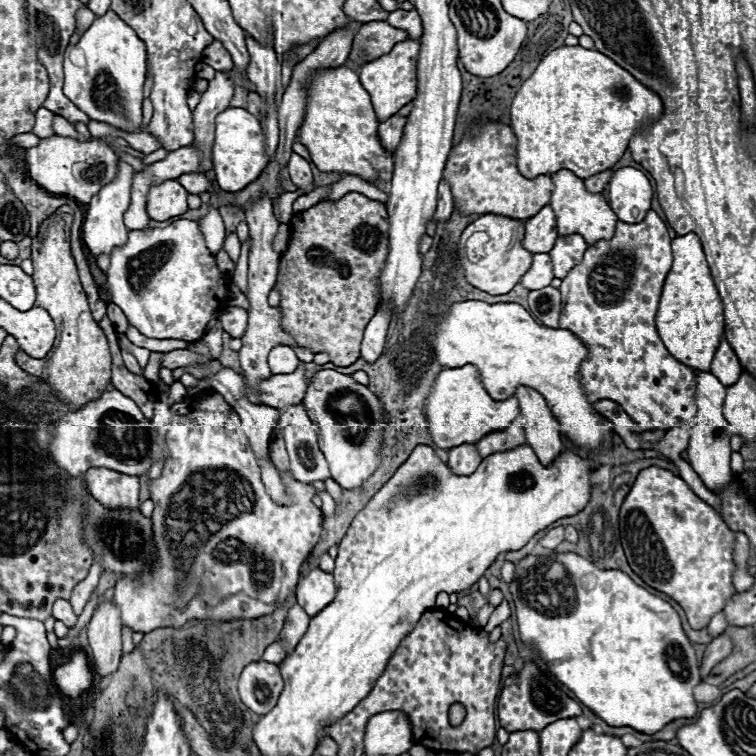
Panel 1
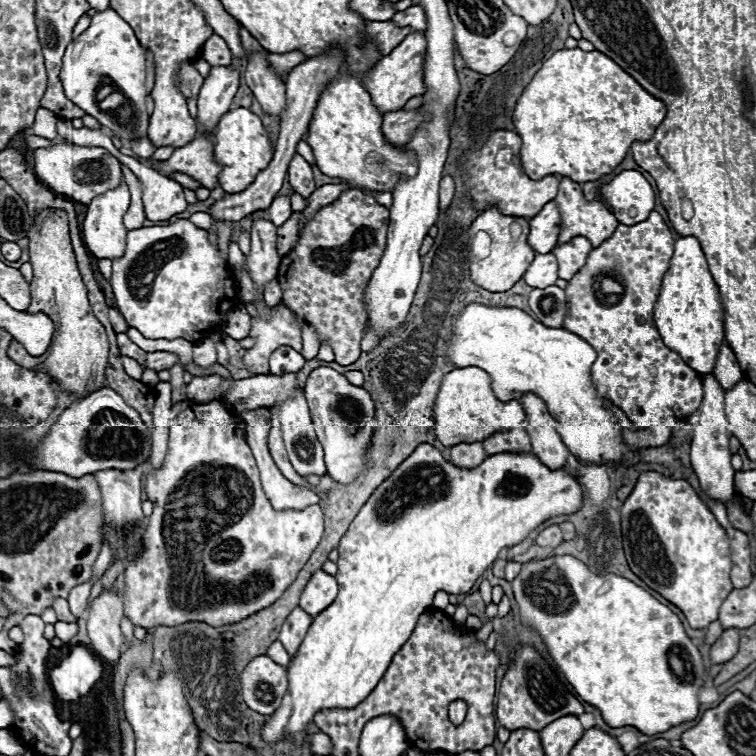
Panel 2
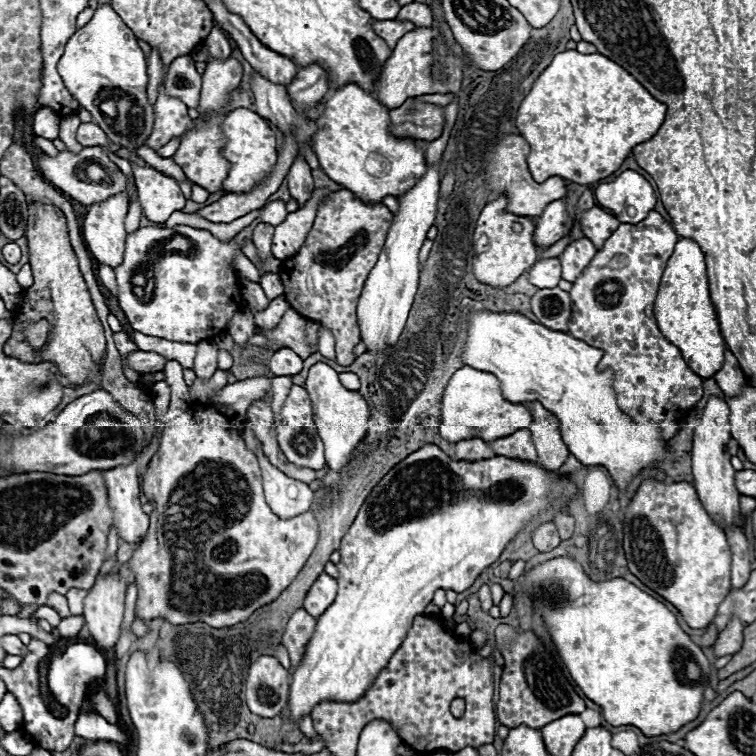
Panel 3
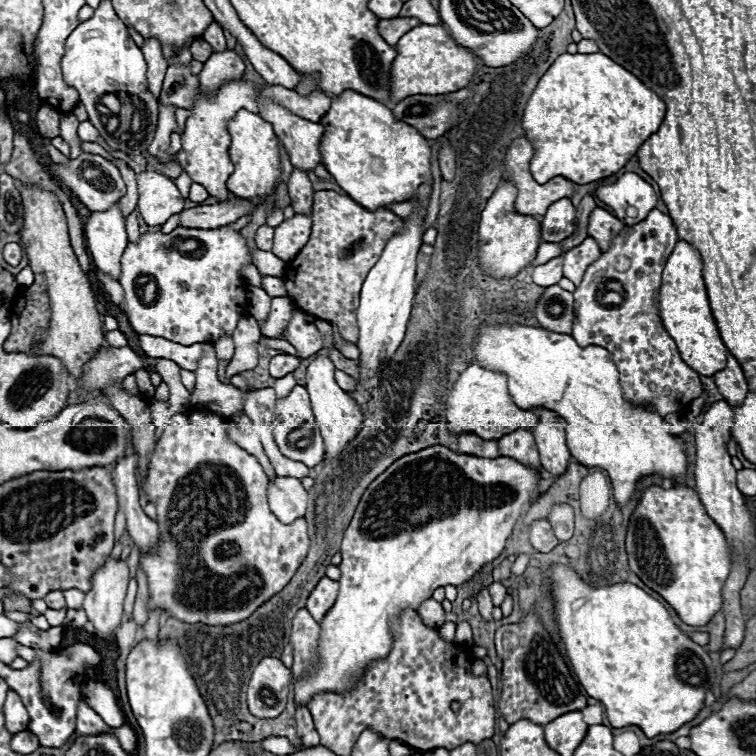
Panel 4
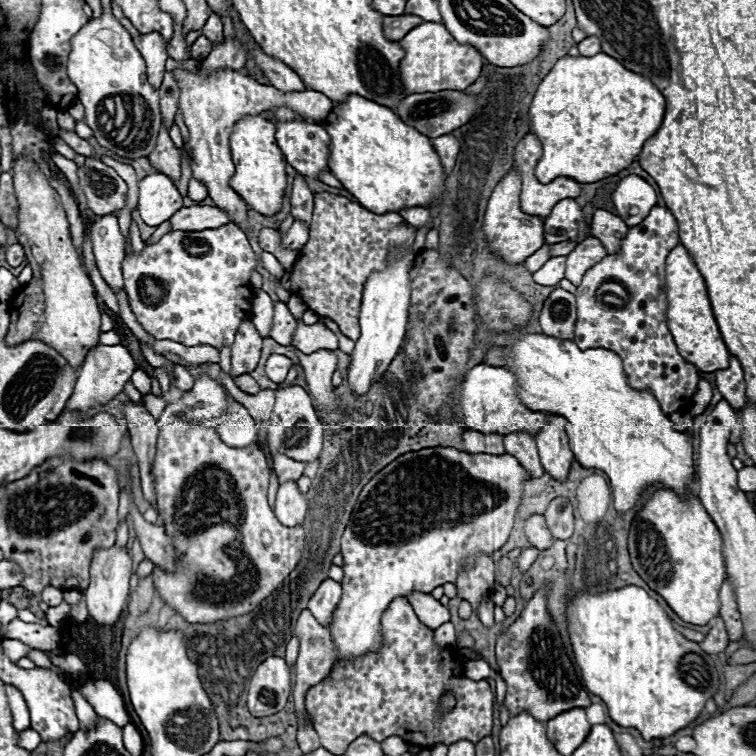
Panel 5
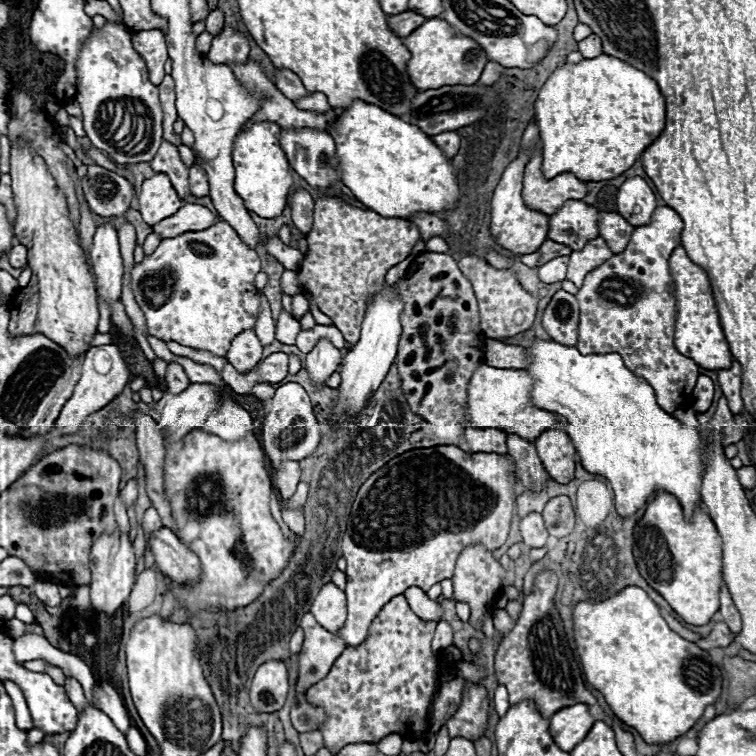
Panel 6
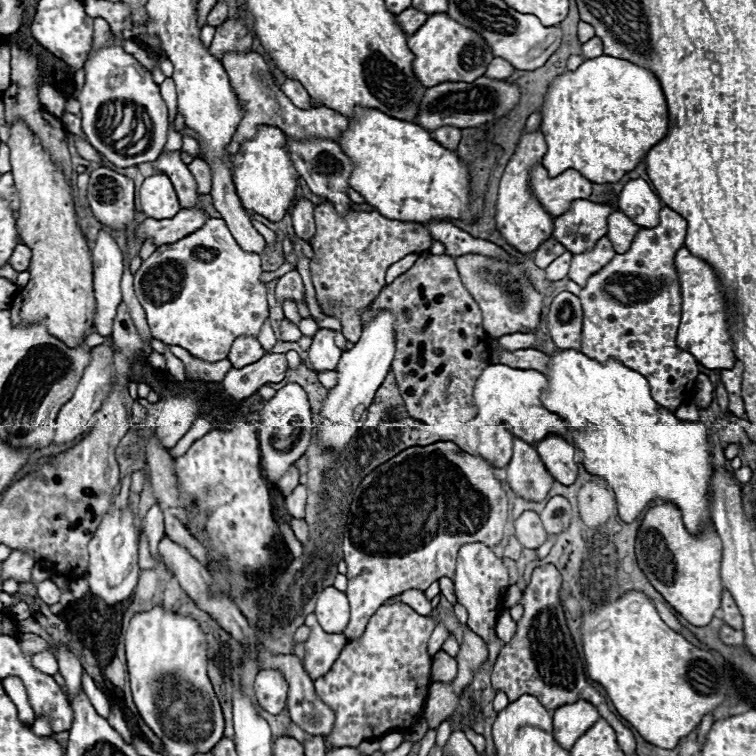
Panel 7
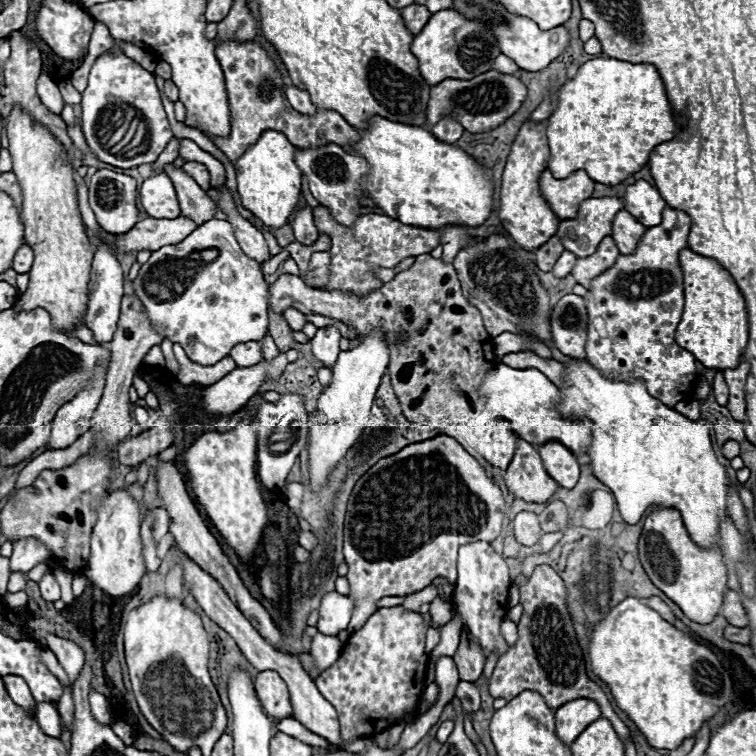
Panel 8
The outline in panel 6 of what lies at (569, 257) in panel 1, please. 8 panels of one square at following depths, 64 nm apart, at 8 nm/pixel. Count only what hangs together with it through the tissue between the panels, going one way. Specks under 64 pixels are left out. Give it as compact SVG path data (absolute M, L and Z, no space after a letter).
M594 238L590 240L582 250L574 250L570 254L570 262L568 262L568 274L566 280L574 282L578 288L584 282L584 276L594 270L596 266L600 266L600 262L608 260L612 256L610 248L606 246L606 242L602 238Z

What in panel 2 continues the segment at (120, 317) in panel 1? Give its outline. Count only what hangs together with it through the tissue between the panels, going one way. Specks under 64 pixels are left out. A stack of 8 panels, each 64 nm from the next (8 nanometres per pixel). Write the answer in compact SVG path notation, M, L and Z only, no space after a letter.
M110 307L108 317L110 322L112 322L112 328L116 330L116 334L118 334L118 332L126 332L126 330L130 328L130 326L126 324L124 316L122 316L122 314L120 314L117 309Z

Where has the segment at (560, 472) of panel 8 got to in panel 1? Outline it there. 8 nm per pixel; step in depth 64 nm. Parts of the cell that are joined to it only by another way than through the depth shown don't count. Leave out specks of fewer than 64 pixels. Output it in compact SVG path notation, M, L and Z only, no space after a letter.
M518 386L514 396L520 404L520 422L526 434L526 444L534 450L542 464L550 464L564 450L558 420L552 416L538 390Z

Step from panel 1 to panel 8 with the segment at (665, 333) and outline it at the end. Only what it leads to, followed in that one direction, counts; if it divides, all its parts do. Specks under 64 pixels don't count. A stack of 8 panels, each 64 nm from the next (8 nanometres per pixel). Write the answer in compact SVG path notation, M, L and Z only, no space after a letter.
M680 250L680 266L684 272L684 314L676 330L676 342L692 352L706 368L726 370L740 364L740 352L748 340L748 314L744 298L730 274L712 258Z

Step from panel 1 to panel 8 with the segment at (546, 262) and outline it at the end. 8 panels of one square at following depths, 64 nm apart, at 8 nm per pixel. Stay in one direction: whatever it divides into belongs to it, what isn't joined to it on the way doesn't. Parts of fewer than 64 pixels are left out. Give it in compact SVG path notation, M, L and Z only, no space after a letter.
M564 250L564 252L562 252L562 256L558 258L558 262L554 264L552 274L554 274L556 278L564 278L564 276L568 276L568 274L570 274L570 270L572 270L572 262L574 262L574 260L576 260L576 256L574 256L572 252Z

